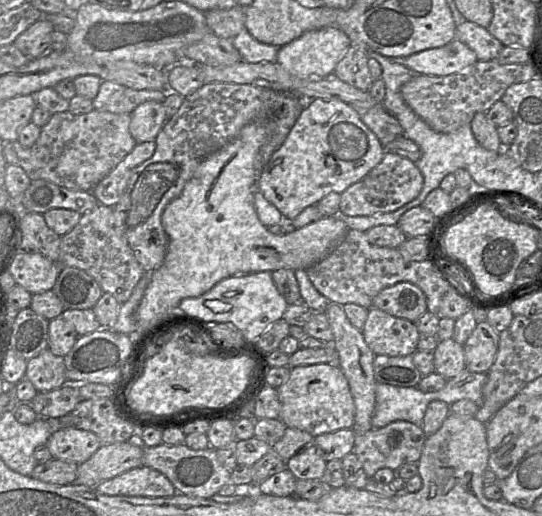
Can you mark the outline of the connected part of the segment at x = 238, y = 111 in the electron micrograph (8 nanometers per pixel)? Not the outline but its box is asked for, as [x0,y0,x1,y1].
[111,83,306,271]

